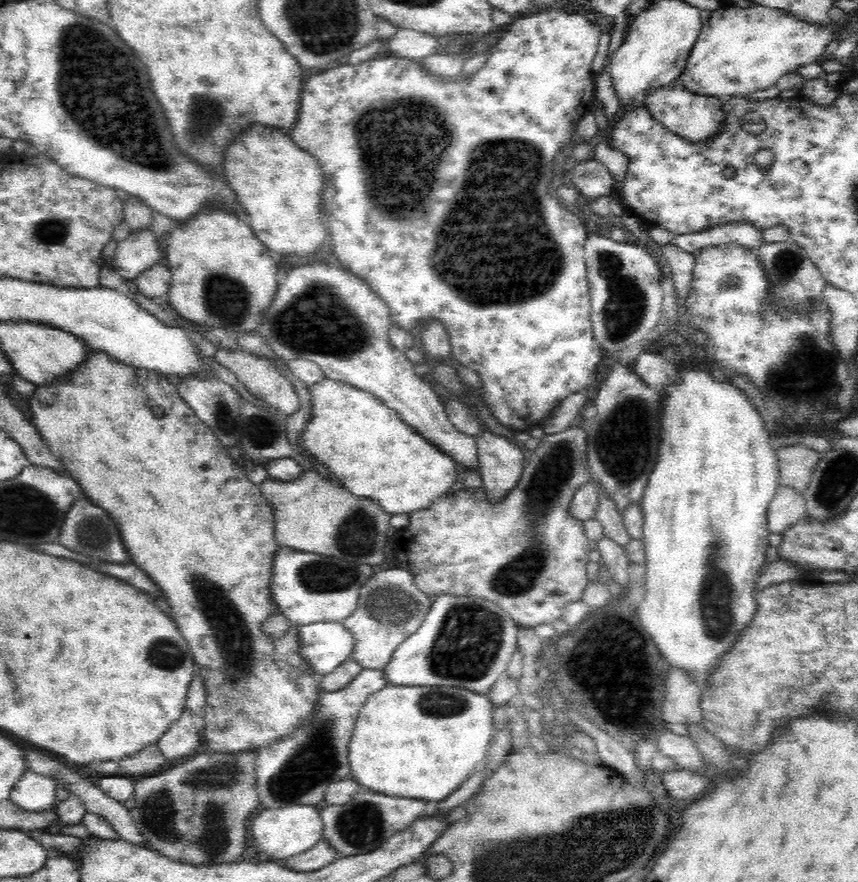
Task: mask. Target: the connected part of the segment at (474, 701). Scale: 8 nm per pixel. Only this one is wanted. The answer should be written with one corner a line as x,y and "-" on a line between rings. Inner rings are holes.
389,684
373,692
360,708
349,747
351,778
362,790
386,796
446,800
481,767
494,739
494,705
484,693
456,686

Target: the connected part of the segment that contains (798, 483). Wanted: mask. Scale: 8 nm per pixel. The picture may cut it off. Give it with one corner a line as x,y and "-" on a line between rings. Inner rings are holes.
806,445
780,447
776,450
780,469
778,484
790,486
799,493
804,493
810,484
816,464
820,462
820,454
811,447
806,448

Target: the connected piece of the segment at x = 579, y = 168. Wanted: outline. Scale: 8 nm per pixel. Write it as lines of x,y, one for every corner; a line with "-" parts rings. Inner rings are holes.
581,161
565,178
570,178
566,184
576,187
578,192
591,200
598,200
601,196
608,196
614,191
614,175
610,170
599,161

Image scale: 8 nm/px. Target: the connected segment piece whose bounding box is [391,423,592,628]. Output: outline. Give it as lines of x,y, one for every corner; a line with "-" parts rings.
575,423
562,432
545,434
540,439
529,463
524,465
518,484
500,500
490,503
484,487
473,492
462,488
448,496
442,495
426,510
409,514
408,526
400,529
400,538
394,538
391,556
396,567
413,574
416,586
424,594
431,598
442,594
483,598
506,610
523,628
556,622
567,602
583,598
589,583
586,568
591,551
590,540
584,531
584,521
570,513
570,504
576,491
592,481
586,457
587,431

